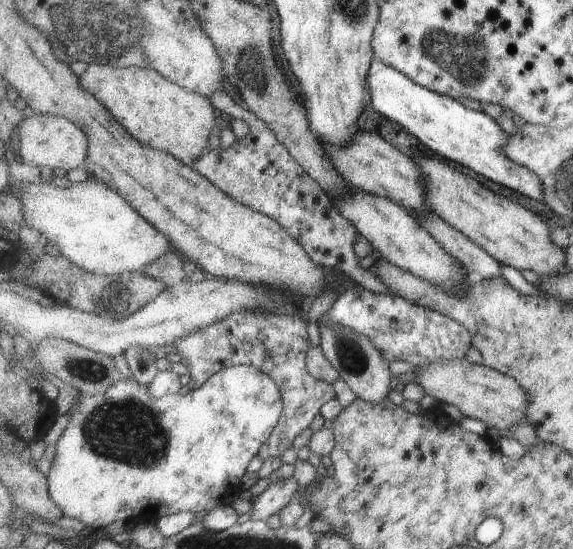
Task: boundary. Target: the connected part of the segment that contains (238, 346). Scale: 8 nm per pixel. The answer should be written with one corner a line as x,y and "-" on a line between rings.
237,310
228,315
225,319
204,327
202,330
193,332
184,338
178,339
176,352
181,356
181,363
184,363
190,371
190,381
188,387
191,390
198,390
203,387
215,374
226,370
233,366
253,366
260,371
270,375
276,384
281,388
281,393
284,399
283,413
275,428
273,435
260,447
260,451
256,455
263,461
268,461
272,458
281,458
286,449
292,447
294,439
304,431
309,429
312,421
321,415
322,407
326,406
331,400
336,398
336,389
332,384
315,379
308,370
307,358
310,349
313,347
310,343
310,335
308,335
308,321
303,319
303,314
299,315
278,315
273,313
273,310

